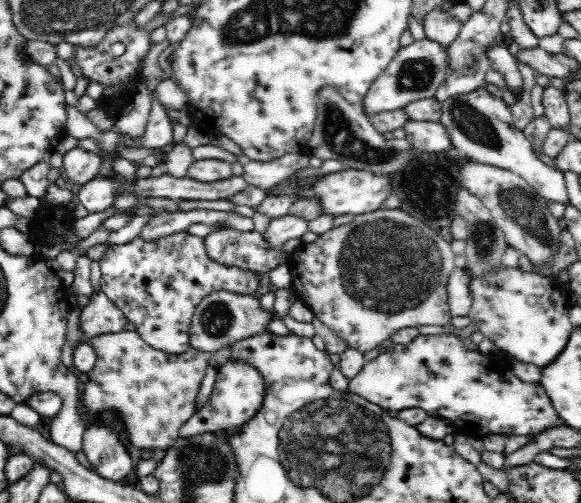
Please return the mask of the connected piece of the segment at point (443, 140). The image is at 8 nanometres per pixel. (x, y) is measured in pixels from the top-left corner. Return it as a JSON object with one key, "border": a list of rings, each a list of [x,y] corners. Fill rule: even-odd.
{"border":[[[410,120],[404,125],[406,138],[413,147],[424,152],[445,152],[454,149],[448,130],[441,123]]]}

